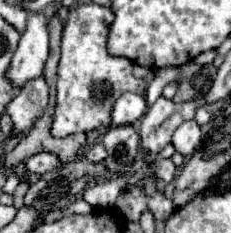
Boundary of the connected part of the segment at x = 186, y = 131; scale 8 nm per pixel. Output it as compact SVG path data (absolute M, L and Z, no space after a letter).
M188 120L188 122L180 124L178 130L174 132L172 144L174 144L176 152L180 152L184 156L194 154L194 150L202 144L202 128L200 128L200 124L196 120Z

